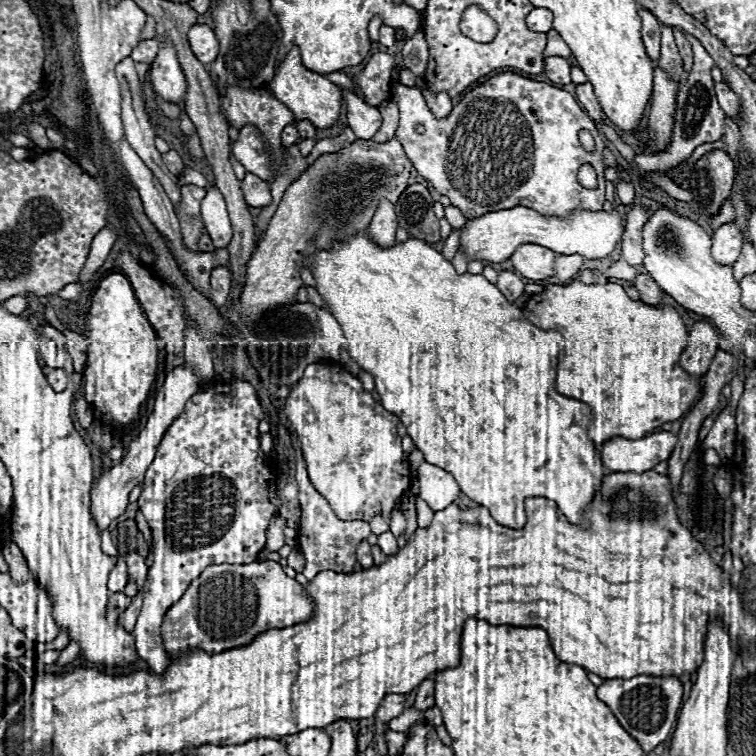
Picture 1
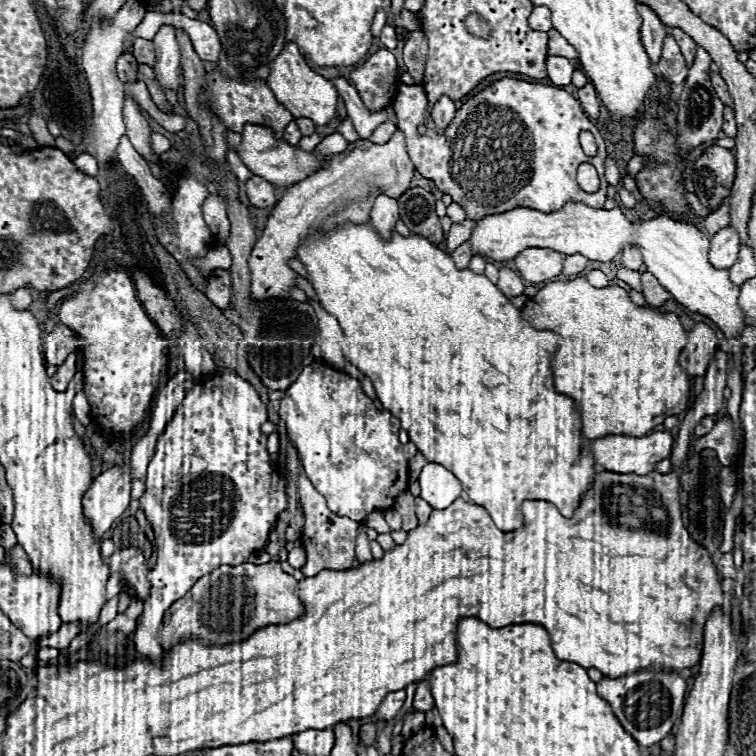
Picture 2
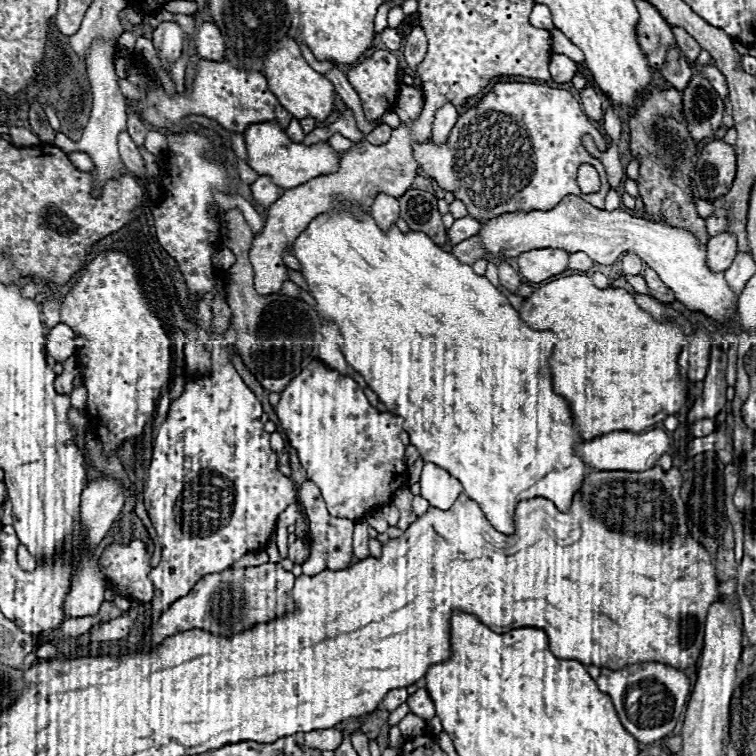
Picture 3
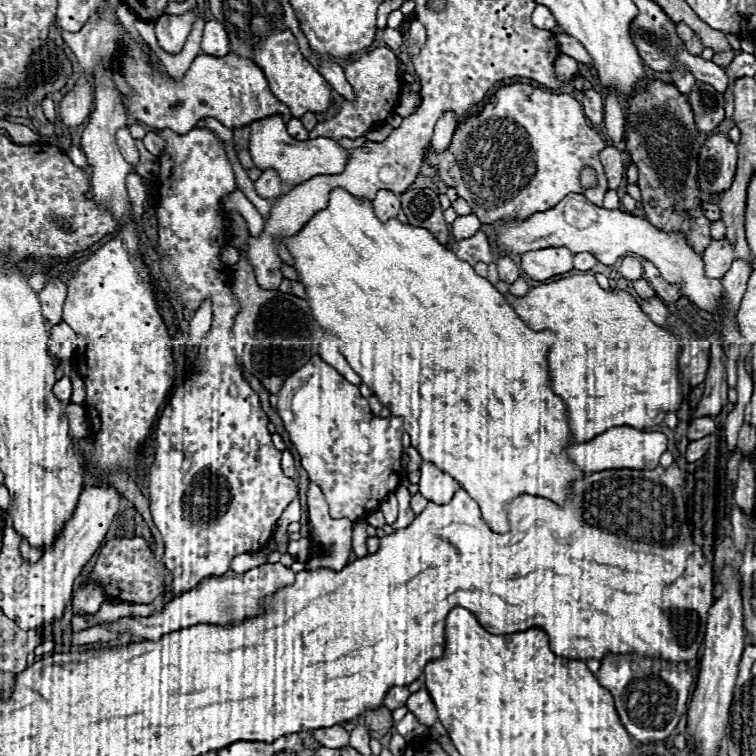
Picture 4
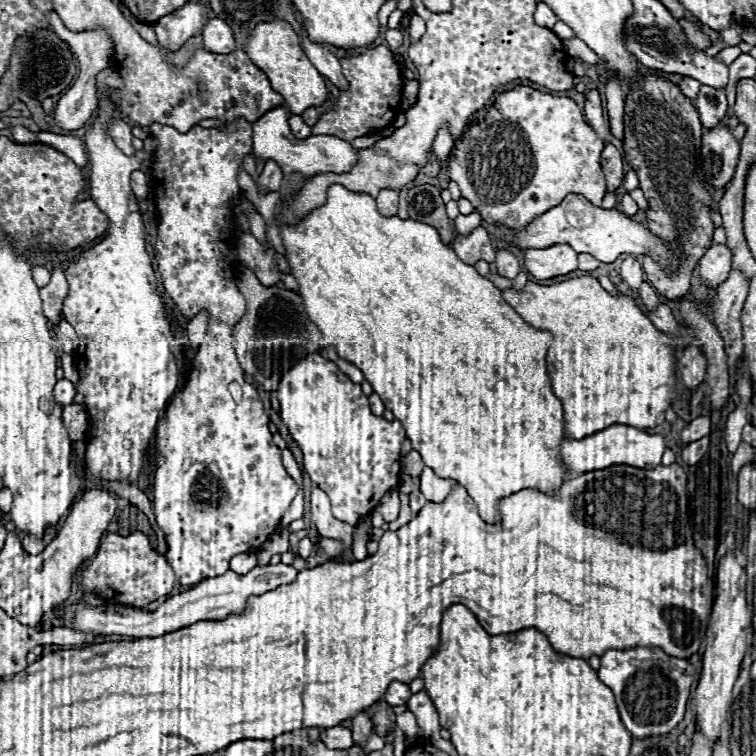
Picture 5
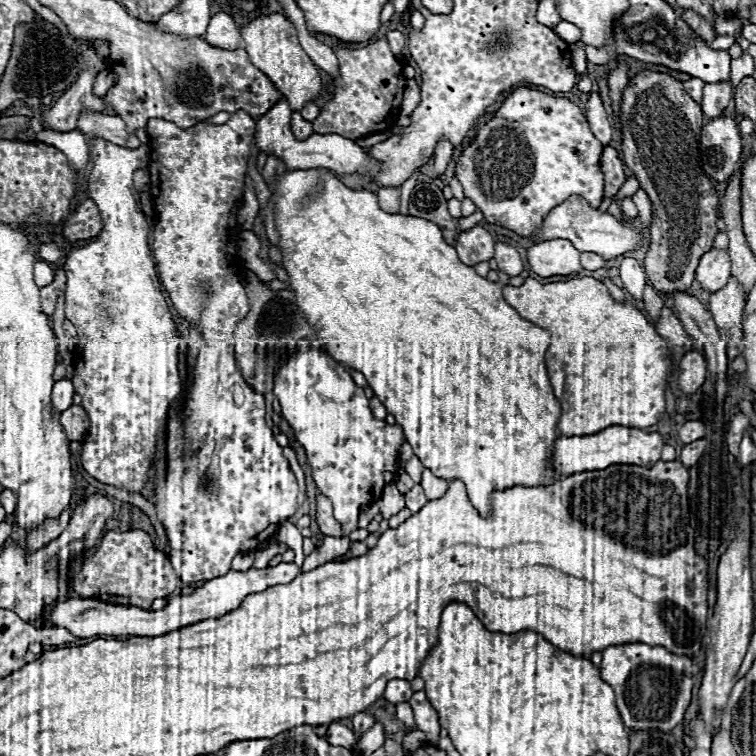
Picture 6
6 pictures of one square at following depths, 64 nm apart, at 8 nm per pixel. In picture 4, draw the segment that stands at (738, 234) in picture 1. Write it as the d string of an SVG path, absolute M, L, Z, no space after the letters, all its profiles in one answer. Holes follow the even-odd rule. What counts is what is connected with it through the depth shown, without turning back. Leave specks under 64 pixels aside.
M728 238L722 240L712 240L710 246L704 250L704 268L708 278L722 278L730 264L734 262L734 250Z

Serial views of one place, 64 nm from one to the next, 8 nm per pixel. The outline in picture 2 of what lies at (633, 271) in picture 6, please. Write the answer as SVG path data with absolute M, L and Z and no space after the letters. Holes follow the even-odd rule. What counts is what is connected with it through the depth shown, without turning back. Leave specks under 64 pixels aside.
M626 246L622 250L622 264L628 268L628 270L640 270L642 268L642 254L636 246Z

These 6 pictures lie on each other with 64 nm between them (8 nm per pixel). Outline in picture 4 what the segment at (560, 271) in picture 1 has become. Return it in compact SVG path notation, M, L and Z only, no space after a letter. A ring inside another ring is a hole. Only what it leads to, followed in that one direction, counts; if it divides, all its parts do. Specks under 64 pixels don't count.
M588 252L574 254L574 268L586 272L586 270L590 270L594 266L596 266L596 258L592 258L592 254L588 254Z

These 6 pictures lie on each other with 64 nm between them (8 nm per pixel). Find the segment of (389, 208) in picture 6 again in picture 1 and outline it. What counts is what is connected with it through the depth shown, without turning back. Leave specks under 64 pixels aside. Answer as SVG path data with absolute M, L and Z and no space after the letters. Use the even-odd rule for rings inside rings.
M382 200L368 226L368 236L378 246L392 246L396 226L398 224L396 224L396 214L394 214L394 204L388 200Z

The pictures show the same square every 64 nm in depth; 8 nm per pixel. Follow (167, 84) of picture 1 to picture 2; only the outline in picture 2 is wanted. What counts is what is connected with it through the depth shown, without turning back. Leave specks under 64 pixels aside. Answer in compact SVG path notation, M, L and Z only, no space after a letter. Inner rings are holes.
M164 24L154 38L154 46L156 46L156 64L154 64L156 82L160 84L162 90L180 92L184 86L184 78L180 70L180 50L174 36L174 28Z

